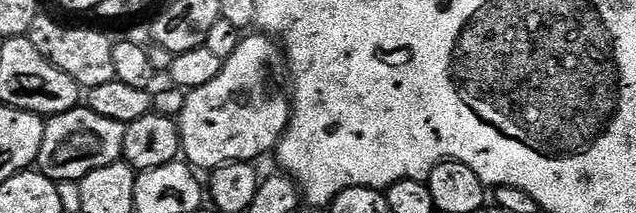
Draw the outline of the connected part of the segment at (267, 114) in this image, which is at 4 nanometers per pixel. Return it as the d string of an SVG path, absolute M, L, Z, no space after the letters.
M249 33L244 36L230 59L224 60L219 77L207 85L188 92L185 96L183 113L179 116L181 128L181 150L184 158L194 168L202 167L205 173L212 173L217 167L228 163L253 163L260 155L274 150L280 143L285 130L289 128L291 99L287 94L287 76L290 74L282 44L276 38L264 33Z

